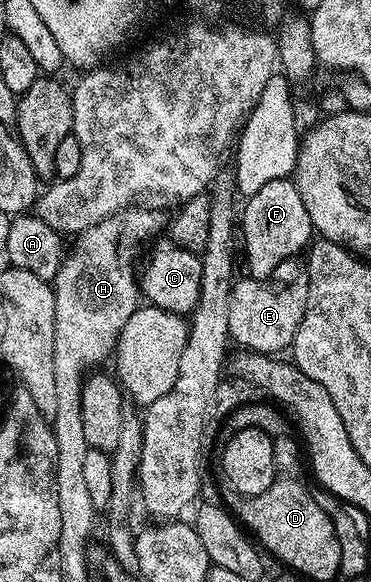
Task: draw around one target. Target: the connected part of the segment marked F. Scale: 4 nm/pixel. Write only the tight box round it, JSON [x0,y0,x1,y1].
[239,178,315,281]

